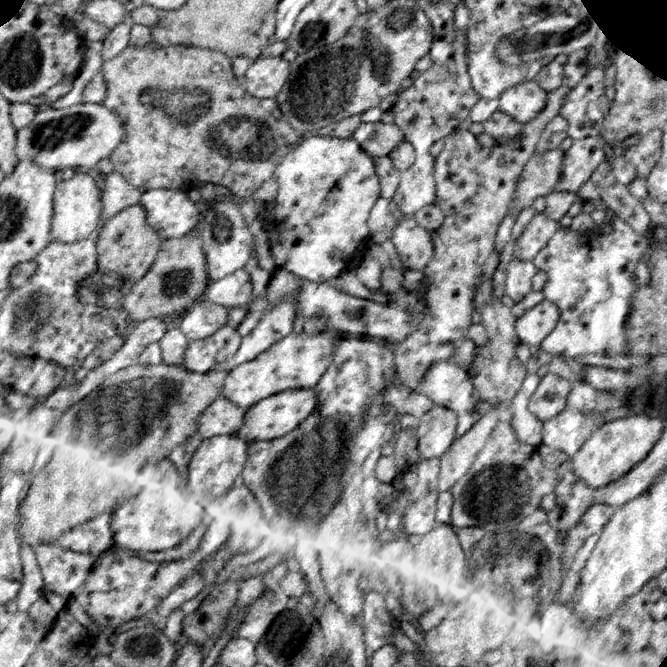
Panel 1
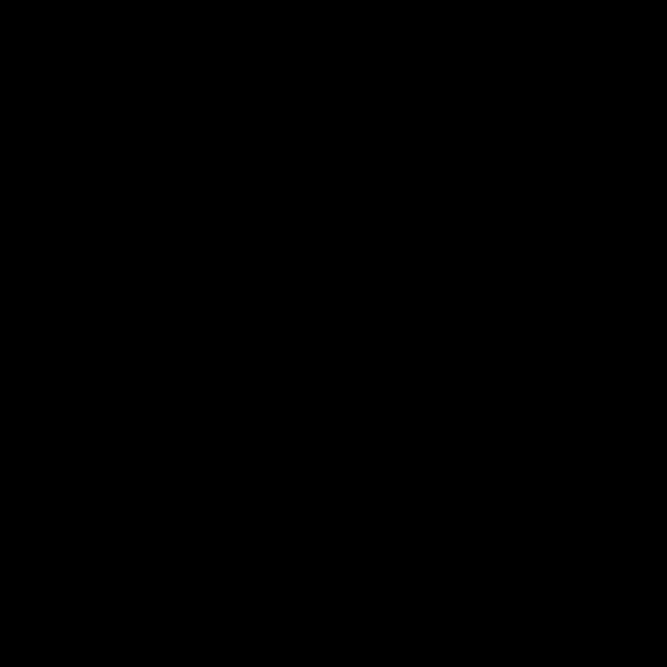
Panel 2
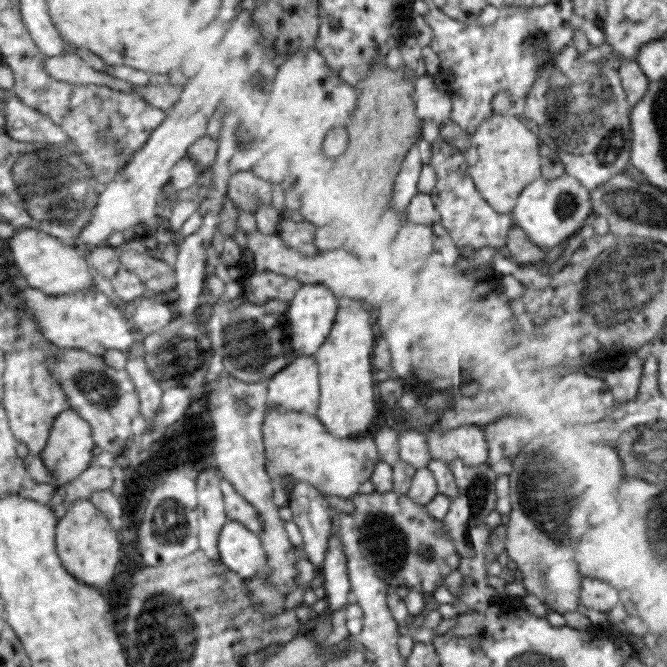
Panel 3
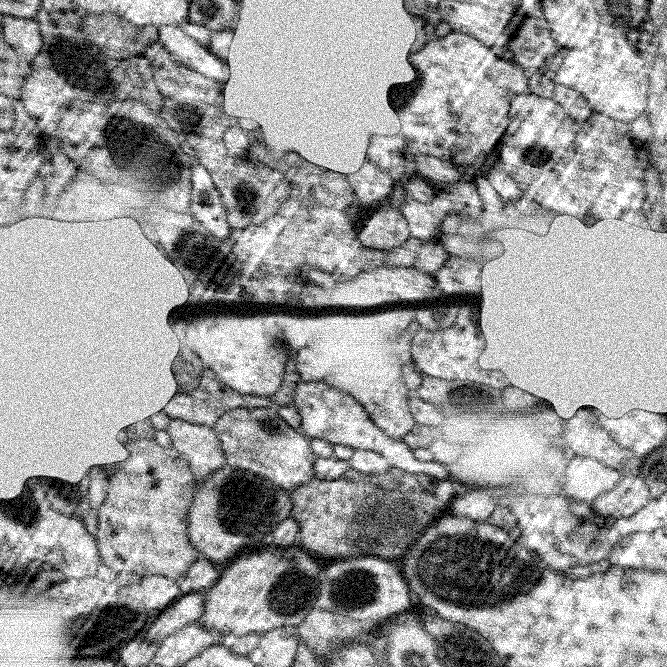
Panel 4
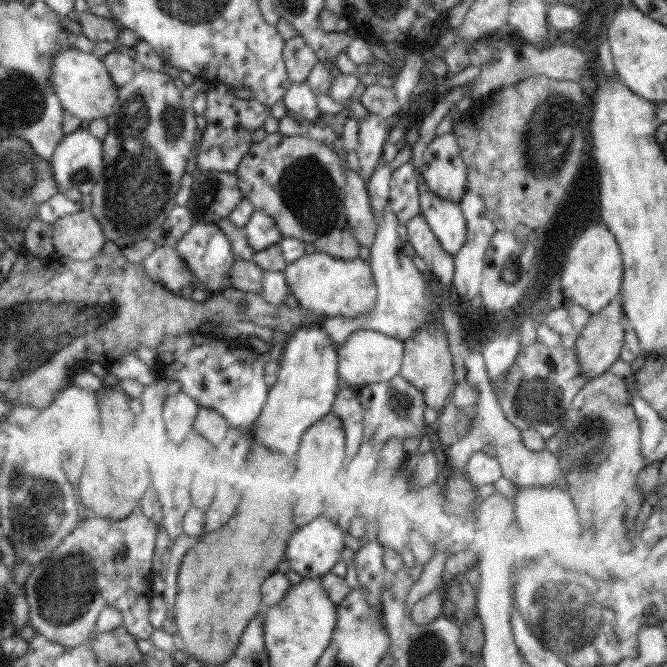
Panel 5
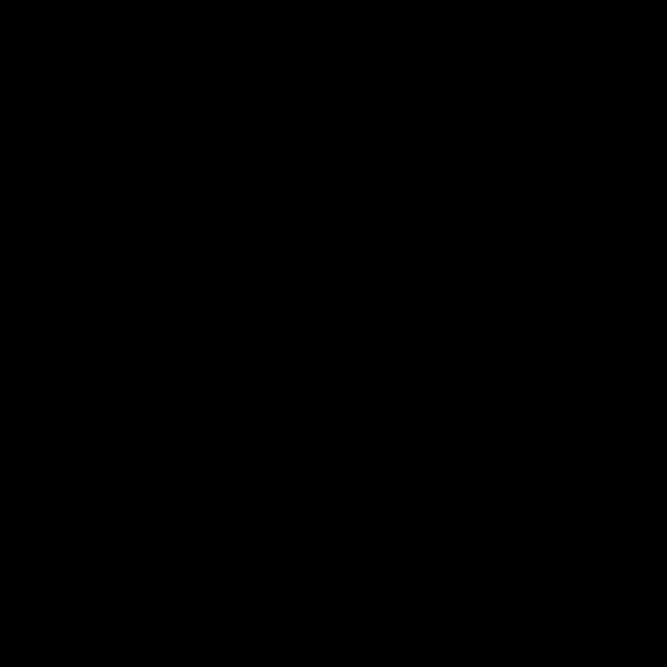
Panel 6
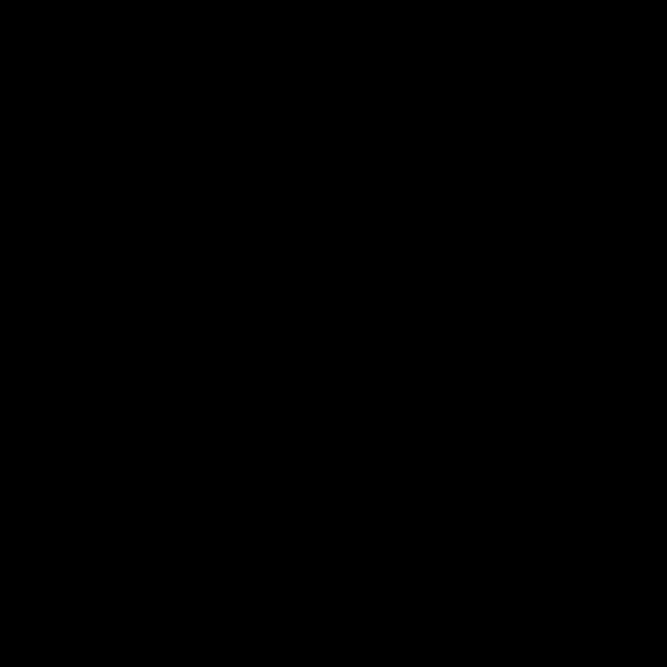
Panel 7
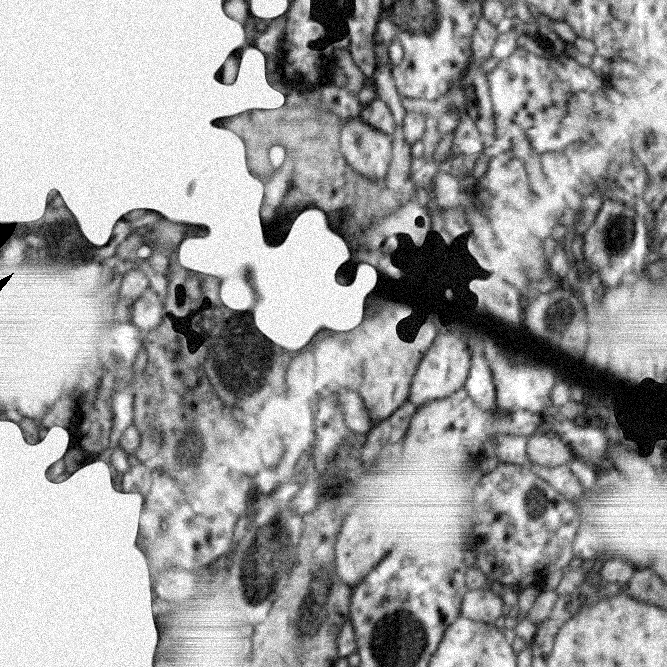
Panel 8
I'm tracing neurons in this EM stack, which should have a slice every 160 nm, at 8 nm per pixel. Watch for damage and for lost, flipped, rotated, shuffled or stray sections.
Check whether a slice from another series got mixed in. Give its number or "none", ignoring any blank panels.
4

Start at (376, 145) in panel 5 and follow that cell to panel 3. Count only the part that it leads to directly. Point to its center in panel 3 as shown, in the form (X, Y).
(336, 586)

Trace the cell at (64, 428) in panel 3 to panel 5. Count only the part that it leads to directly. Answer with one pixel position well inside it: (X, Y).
(599, 346)

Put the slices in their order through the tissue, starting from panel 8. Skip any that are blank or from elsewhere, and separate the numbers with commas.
8, 1, 5, 3

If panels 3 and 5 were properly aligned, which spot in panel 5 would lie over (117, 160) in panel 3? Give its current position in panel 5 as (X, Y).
(494, 631)

